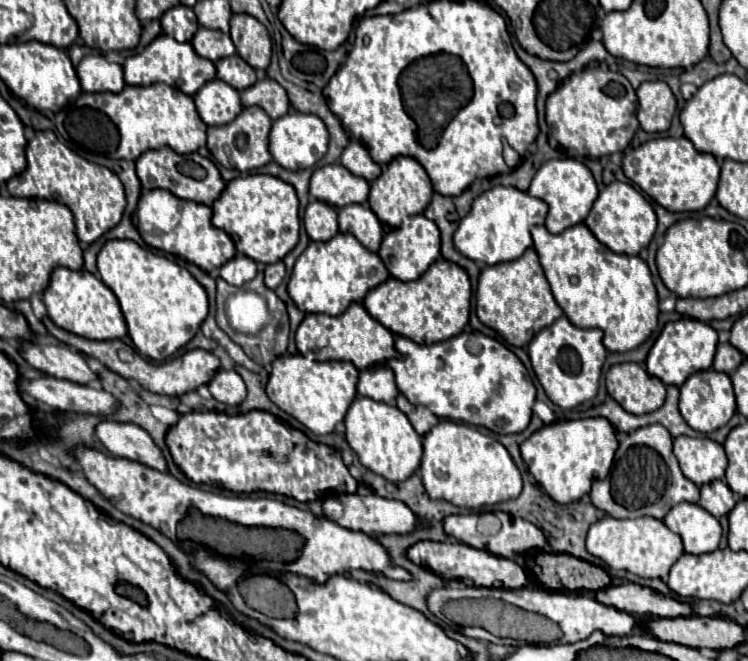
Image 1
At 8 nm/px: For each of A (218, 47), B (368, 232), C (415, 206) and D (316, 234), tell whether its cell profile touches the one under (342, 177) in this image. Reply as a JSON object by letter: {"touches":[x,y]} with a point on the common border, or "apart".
{"A":"apart","B":{"touches":[352,203]},"C":{"touches":[368,193]},"D":{"touches":[324,201]}}

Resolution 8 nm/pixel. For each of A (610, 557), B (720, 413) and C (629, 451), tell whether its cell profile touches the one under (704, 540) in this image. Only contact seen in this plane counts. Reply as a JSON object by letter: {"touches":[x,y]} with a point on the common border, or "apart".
{"A":{"touches":[675,533]},"B":"apart","C":{"touches":[679,503]}}

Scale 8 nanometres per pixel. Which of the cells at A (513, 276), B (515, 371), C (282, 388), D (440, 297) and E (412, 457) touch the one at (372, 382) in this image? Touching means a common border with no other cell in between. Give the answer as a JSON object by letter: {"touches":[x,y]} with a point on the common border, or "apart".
{"A":"apart","B":{"touches":[393,375]},"C":{"touches":[357,382]},"D":"apart","E":{"touches":[375,399]}}

